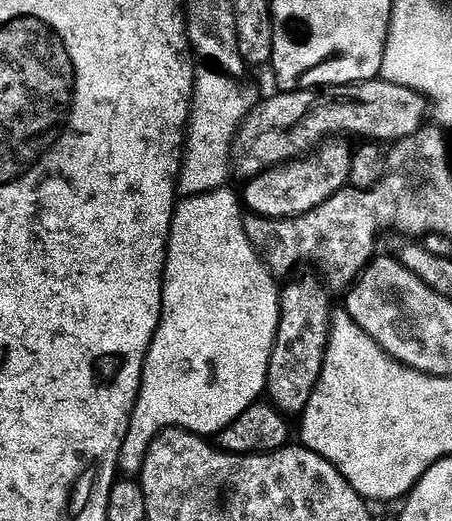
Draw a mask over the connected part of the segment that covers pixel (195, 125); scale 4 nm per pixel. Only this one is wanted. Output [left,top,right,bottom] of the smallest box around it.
[178,66,261,196]

